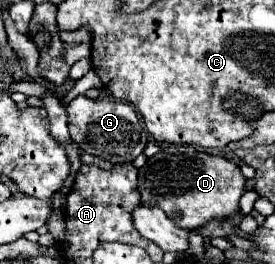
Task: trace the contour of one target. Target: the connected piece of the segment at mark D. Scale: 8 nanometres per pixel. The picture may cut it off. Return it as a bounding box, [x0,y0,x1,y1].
[138,146,244,230]

